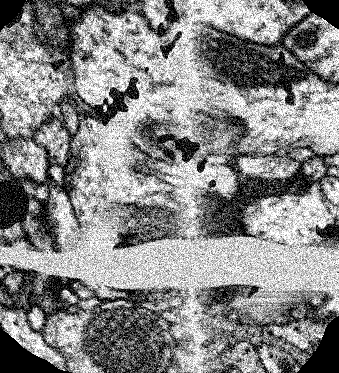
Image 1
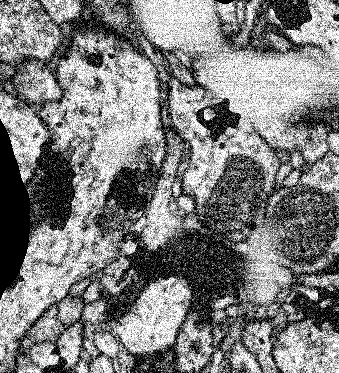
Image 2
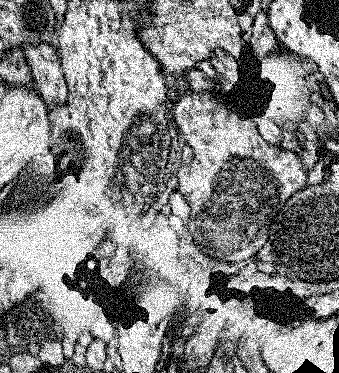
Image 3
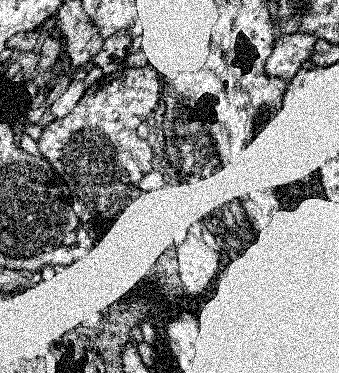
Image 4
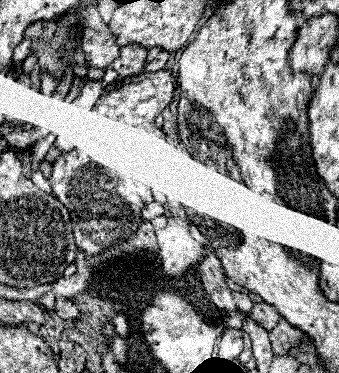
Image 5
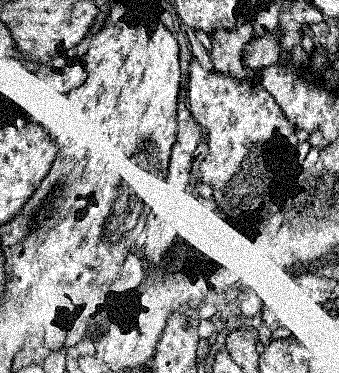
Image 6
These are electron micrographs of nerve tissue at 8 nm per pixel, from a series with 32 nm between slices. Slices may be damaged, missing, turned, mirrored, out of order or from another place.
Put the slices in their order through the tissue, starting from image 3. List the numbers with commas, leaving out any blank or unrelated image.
3, 4, 5, 1, 2, 6

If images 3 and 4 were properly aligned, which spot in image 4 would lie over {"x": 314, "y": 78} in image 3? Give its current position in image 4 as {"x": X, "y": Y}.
{"x": 14, "y": 53}

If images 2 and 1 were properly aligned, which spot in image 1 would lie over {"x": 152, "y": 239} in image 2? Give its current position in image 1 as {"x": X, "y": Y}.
{"x": 222, "y": 176}

